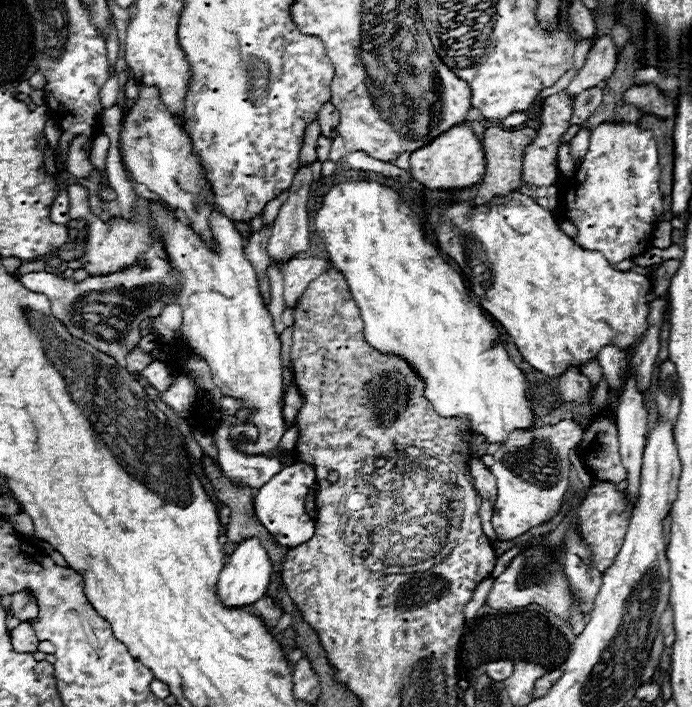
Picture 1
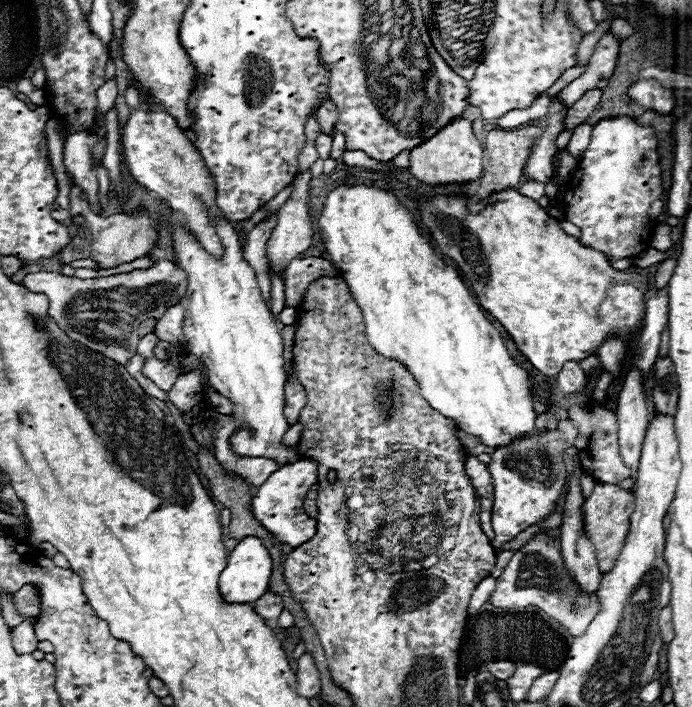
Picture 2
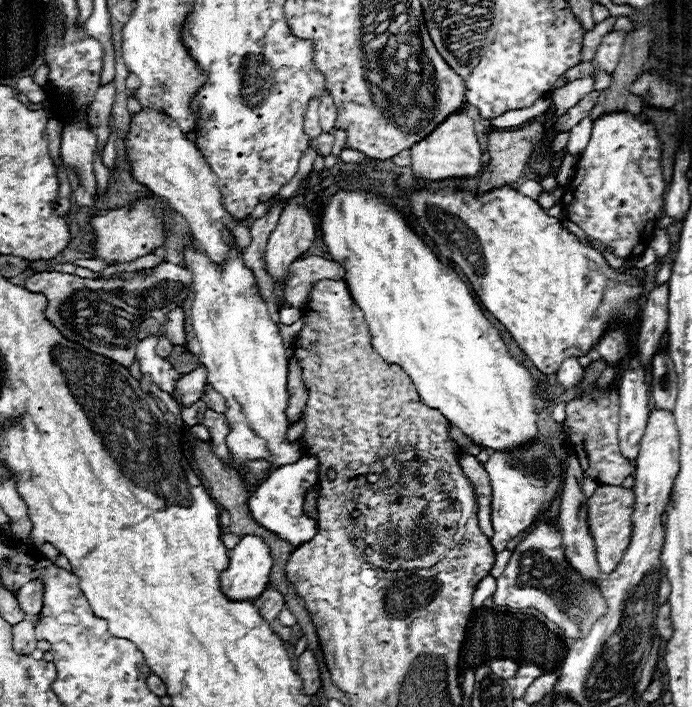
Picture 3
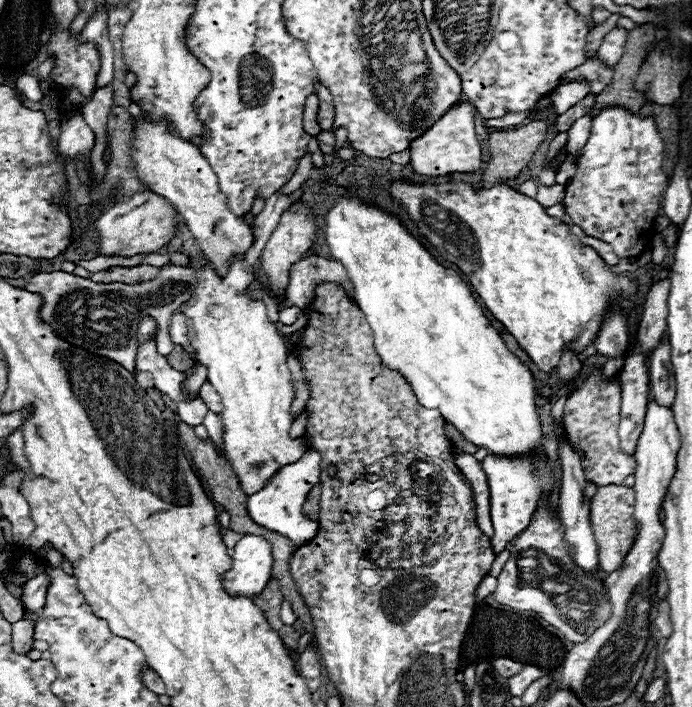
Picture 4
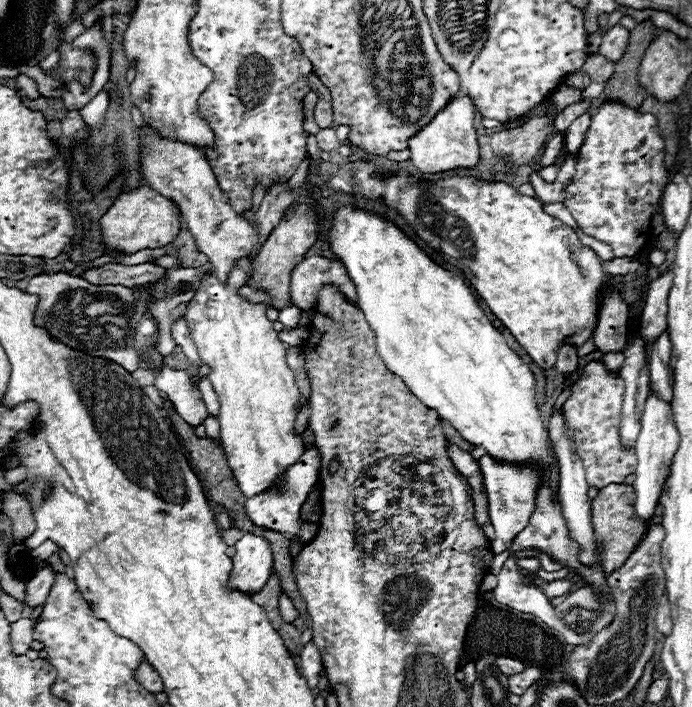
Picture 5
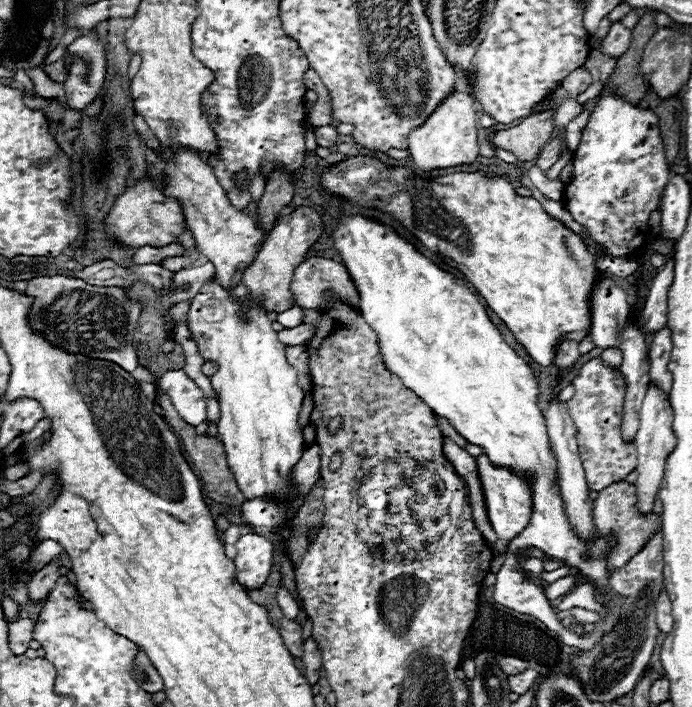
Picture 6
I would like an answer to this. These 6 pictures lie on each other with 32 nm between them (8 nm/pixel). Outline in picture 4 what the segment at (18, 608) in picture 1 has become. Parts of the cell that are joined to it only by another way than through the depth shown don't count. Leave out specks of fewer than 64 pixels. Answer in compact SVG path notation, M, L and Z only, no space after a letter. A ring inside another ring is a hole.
M44 574L28 580L24 586L22 586L22 596L20 596L20 604L26 612L30 614L36 614L42 606L44 606L44 600L46 600L46 588L48 588L48 578Z

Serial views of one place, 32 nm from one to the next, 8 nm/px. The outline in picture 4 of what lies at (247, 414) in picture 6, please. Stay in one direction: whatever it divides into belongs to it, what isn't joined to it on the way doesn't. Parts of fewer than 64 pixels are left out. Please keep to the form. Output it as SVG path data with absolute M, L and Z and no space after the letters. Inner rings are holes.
M238 258L230 262L228 272L224 276L218 276L210 262L190 264L190 268L196 270L196 290L194 296L188 302L184 302L188 338L196 352L198 362L208 368L208 382L222 396L224 410L220 414L226 428L224 432L226 458L234 468L234 472L240 476L244 492L252 496L274 476L274 472L278 472L286 464L294 464L306 452L302 438L292 440L288 436L288 430L292 426L290 404L294 398L294 388L290 384L290 370L286 366L286 344L276 324L268 320L266 304L262 300L252 300L248 296L248 290L254 284L254 276L242 266ZM256 464L264 466L258 470Z

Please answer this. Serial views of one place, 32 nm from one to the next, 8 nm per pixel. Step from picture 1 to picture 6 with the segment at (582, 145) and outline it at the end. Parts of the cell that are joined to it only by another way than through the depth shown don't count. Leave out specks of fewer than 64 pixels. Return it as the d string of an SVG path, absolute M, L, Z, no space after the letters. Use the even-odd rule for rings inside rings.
M584 110L580 116L576 116L576 120L572 120L572 124L568 124L568 128L562 132L562 138L564 138L564 144L570 152L574 152L580 144L580 138L582 138L582 130L586 128L590 120L590 110Z

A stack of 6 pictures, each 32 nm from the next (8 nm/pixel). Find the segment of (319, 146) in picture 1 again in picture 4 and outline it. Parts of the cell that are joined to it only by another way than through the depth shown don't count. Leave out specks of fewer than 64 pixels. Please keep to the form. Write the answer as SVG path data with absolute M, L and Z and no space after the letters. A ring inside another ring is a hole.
M320 132L318 136L316 136L316 140L318 141L318 146L320 146L320 150L324 154L330 154L334 149L334 134L332 132Z

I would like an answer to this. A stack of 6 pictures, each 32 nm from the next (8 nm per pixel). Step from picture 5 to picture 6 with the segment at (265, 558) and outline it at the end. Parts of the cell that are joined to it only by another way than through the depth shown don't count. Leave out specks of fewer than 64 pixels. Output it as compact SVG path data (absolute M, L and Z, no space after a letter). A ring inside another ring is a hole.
M246 534L236 542L234 580L244 590L258 590L272 572L274 548L260 534Z

